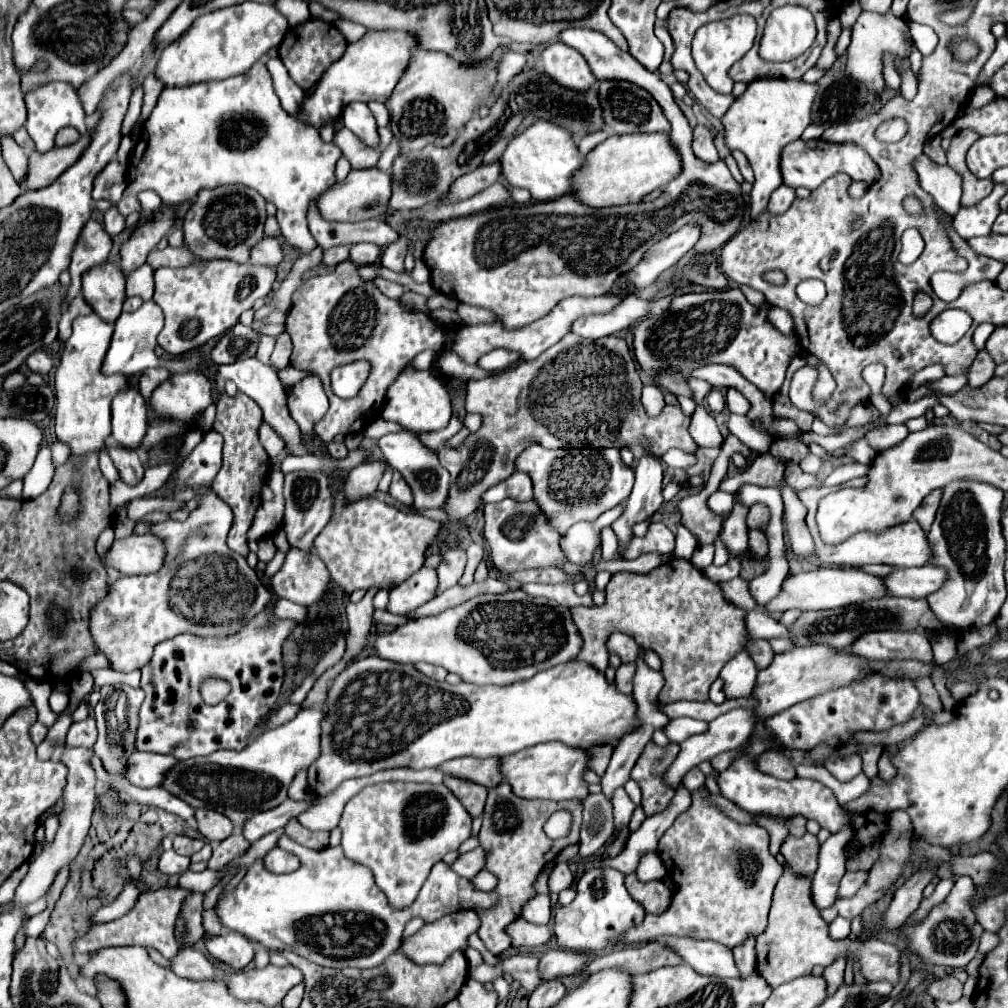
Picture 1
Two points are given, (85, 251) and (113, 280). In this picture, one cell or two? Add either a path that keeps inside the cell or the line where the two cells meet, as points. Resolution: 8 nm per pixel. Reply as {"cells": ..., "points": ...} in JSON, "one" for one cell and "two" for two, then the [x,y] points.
{"cells":"two","points":[[82,295],[82,275],[87,270],[89,270],[89,268],[92,268],[93,266],[98,266],[99,264],[108,261]]}

